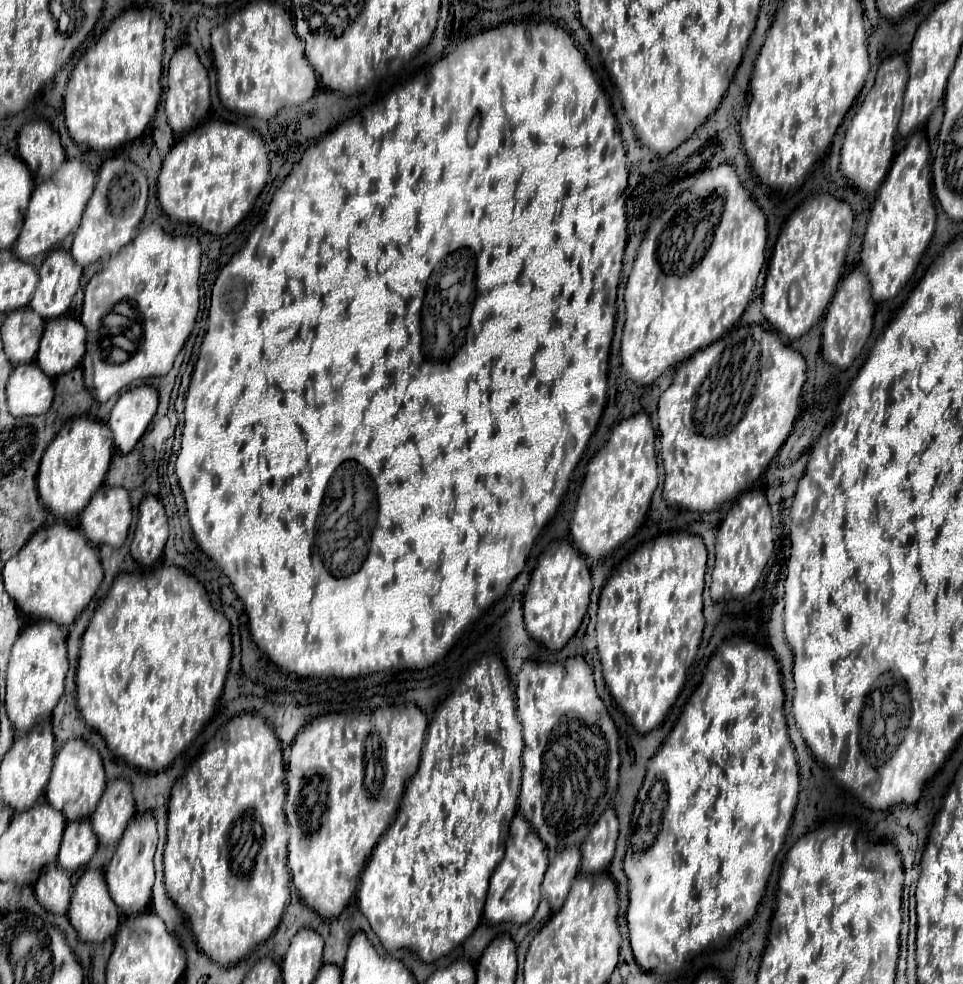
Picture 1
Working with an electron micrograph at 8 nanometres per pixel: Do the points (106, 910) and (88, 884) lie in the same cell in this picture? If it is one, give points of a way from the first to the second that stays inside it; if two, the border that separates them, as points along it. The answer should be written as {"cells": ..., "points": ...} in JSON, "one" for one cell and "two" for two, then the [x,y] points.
{"cells":"one","points":[[96,899]]}

